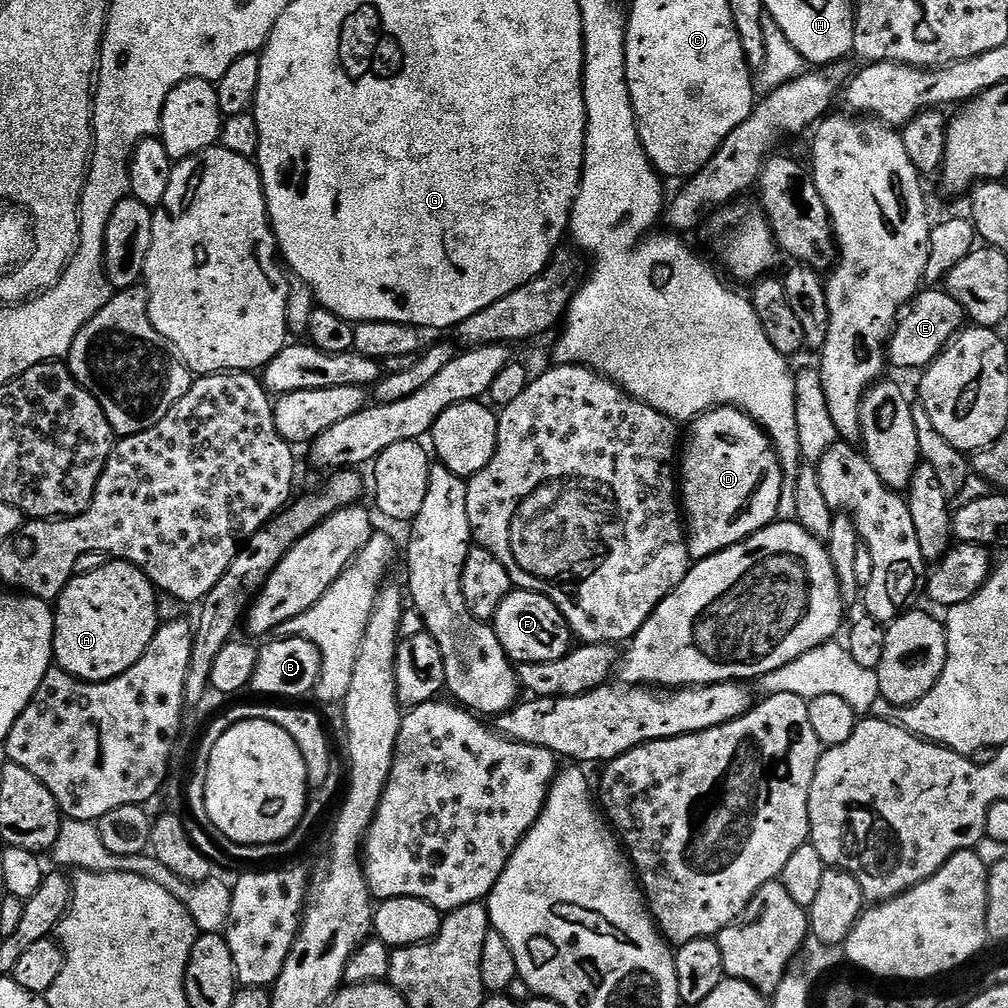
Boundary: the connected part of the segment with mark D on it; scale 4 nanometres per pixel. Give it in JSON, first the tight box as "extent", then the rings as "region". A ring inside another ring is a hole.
{"extent":[678,407,784,561],"region":[[[726,407],[712,408],[709,412],[704,412],[691,421],[689,432],[686,432],[686,439],[682,444],[682,455],[678,460],[678,496],[682,501],[683,511],[686,513],[686,535],[688,537],[688,555],[693,561],[705,560],[730,546],[740,544],[746,538],[750,538],[755,532],[761,532],[777,519],[780,510],[780,499],[784,496],[784,467],[780,465],[780,455],[772,445],[772,439],[760,425],[755,424],[748,417],[742,408]]]}

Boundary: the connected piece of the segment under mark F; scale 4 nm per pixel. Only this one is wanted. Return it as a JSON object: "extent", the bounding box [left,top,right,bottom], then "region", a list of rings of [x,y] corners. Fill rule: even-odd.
{"extent":[490,588,574,665],"region":[[[516,588],[498,606],[498,614],[490,621],[498,634],[498,642],[502,642],[502,650],[517,665],[530,662],[554,662],[561,660],[574,647],[574,637],[568,627],[566,618],[546,598],[537,592],[527,592],[525,588]]]}

